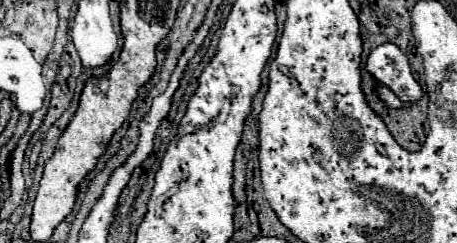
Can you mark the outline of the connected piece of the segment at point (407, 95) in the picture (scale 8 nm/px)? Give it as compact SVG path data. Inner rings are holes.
M383 43L367 59L369 73L387 85L403 103L415 103L423 97L421 85L413 79L407 57L393 43Z

